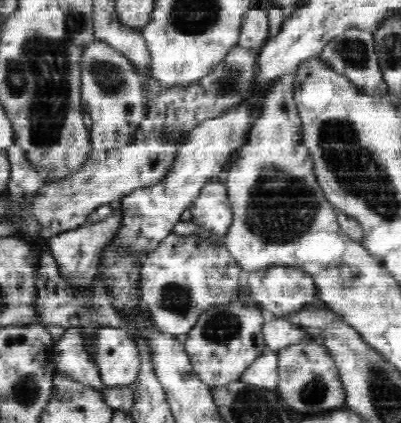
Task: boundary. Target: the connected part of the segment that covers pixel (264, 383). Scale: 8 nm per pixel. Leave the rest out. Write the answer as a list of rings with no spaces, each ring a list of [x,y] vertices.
[[[266,349],[243,372],[241,381],[276,390],[278,384],[278,353]]]

